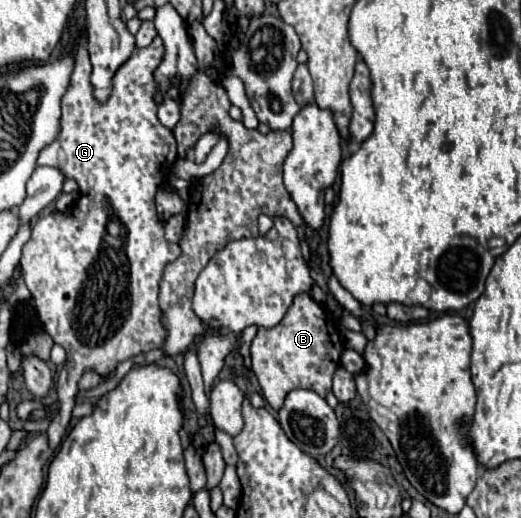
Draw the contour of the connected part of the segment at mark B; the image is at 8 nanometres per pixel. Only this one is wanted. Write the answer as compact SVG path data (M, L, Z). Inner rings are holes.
M300 293L288 307L286 317L274 329L266 329L264 335L256 335L252 341L252 371L266 403L274 411L280 411L286 395L298 387L308 387L326 399L332 391L332 377L342 365L342 351L340 333L334 327L328 329L326 311L308 293Z

